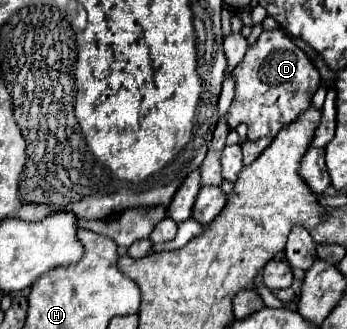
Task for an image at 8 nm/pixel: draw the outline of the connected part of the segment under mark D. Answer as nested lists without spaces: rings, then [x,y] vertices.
[[[282,29],[262,31],[256,45],[248,47],[244,59],[234,67],[234,79],[236,95],[228,111],[228,123],[230,129],[234,129],[238,123],[246,123],[250,141],[276,137],[284,125],[294,121],[310,107],[312,95],[322,85],[318,69]]]

